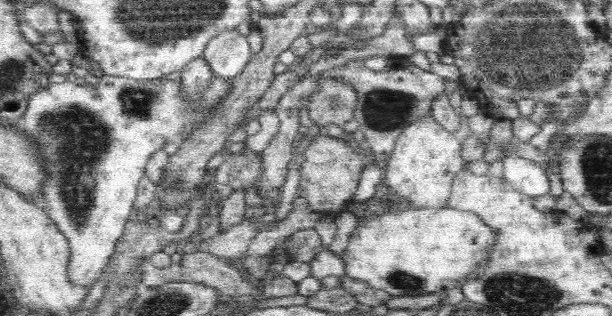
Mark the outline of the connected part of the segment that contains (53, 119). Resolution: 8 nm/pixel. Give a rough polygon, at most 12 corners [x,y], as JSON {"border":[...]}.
{"border":[[101,74],[18,120],[50,175],[68,278],[98,281],[147,161],[232,89]]}

